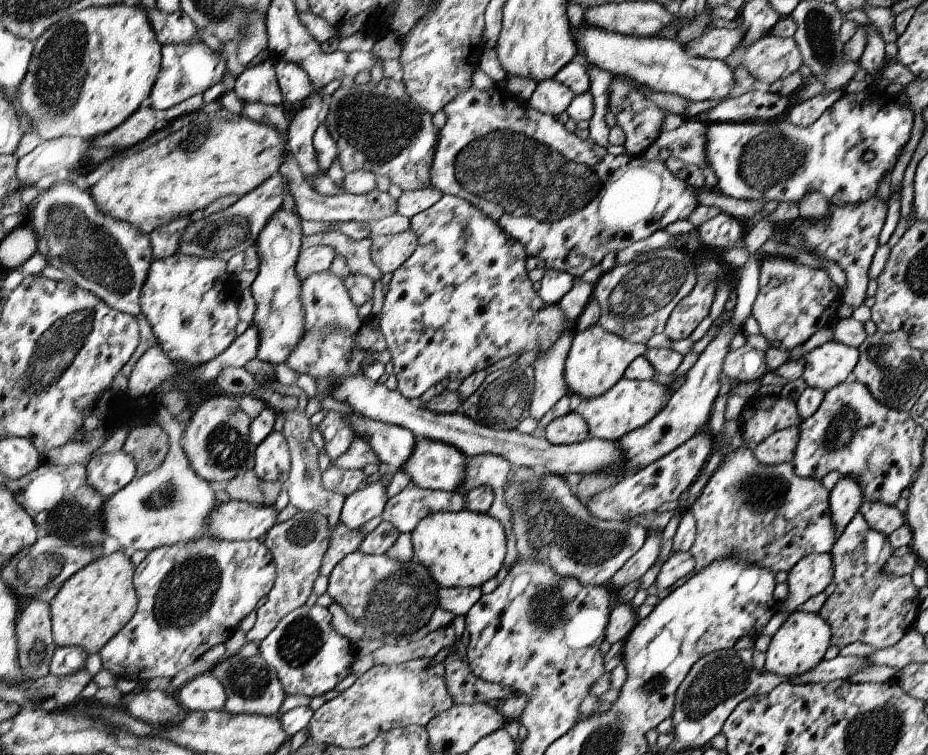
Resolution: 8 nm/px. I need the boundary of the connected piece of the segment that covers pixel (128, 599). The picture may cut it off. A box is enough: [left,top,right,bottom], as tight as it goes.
[49,551,138,655]

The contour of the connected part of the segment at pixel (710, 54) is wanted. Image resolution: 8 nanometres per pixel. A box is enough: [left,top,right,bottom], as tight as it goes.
[684,28,745,62]

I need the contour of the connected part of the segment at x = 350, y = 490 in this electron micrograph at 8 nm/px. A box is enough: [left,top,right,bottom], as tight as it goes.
[321,462,367,498]

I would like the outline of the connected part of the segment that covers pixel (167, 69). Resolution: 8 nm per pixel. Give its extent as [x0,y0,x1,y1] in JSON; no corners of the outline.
[147,39,226,110]

